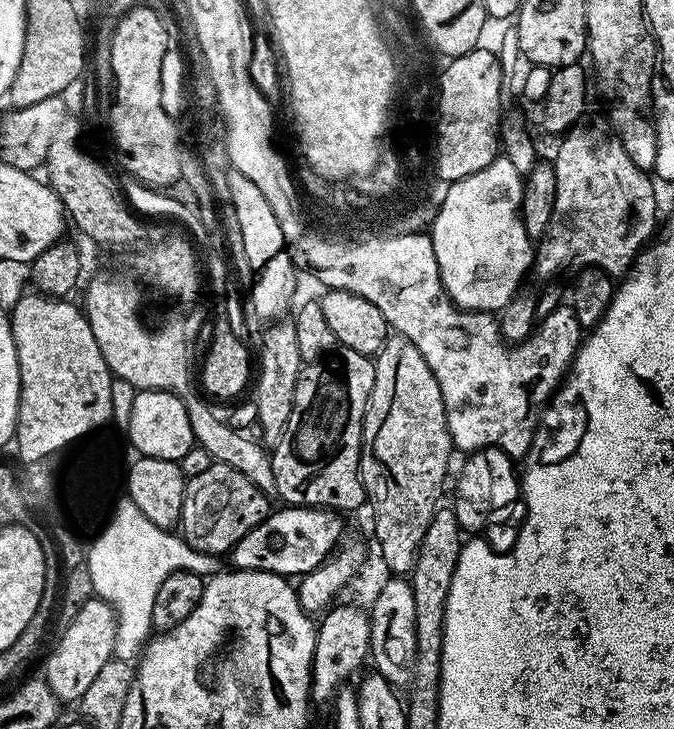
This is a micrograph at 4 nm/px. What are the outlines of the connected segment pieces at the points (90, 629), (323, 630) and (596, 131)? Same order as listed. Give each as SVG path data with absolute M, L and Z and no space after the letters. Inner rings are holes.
M91 598L78 610L77 616L60 633L60 641L52 648L44 664L43 679L48 681L50 690L61 702L78 702L94 683L94 678L108 660L113 659L114 638L116 637L116 612L106 601Z
M343 602L329 607L323 613L316 630L316 645L314 646L314 658L312 659L312 700L315 703L324 704L335 697L336 691L349 679L351 672L356 672L363 666L364 660L369 659L370 653L370 622L368 621L369 613L365 609L358 608L352 604Z
M605 119L586 124L573 129L561 139L563 142L556 152L556 158L553 157L552 160L555 186L551 218L543 236L537 241L532 267L533 273L536 272L540 280L553 279L560 274L561 268L574 260L579 260L582 266L601 270L611 279L621 279L631 271L636 257L645 245L646 240L643 238L649 239L656 228L655 181L651 175L634 164L624 150L619 135ZM632 230L638 232L639 236L629 236Z

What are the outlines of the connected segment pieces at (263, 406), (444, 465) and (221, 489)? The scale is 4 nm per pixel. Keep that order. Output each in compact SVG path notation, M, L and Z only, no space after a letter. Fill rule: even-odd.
M288 328L284 330L268 330L262 336L262 348L258 356L258 373L256 379L256 394L252 400L257 406L257 423L261 426L261 443L268 449L276 448L284 433L286 422L289 421L290 410L293 409L294 388L297 376L303 365L298 354L297 335ZM261 368L261 370L260 370ZM260 372L260 374L259 374Z
M391 333L384 341L380 353L376 354L373 364L374 386L364 412L360 480L363 482L367 505L372 512L372 536L381 545L384 562L393 575L406 576L416 564L417 550L425 537L426 527L439 507L440 490L454 449L446 426L441 387L418 348L400 333Z
M219 462L209 463L209 468L204 468L196 477L187 481L184 490L184 501L182 502L182 514L178 525L179 535L191 548L199 552L206 552L209 556L219 557L220 552L231 553L232 548L242 539L254 526L258 526L267 518L270 511L270 500L246 478L246 474L240 474L234 470L234 466L226 466Z

